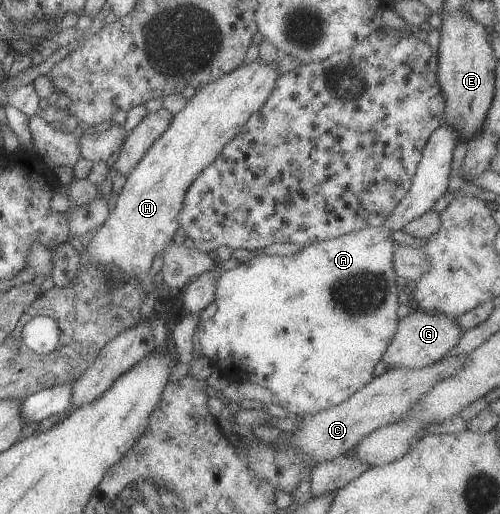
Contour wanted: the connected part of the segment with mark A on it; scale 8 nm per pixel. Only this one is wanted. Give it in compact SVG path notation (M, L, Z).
M447 123L438 127L430 135L429 141L422 149L422 158L417 167L417 171L412 179L411 187L407 195L397 204L393 209L391 215L385 220L381 226L371 225L367 229L351 232L338 238L330 240L323 240L314 244L305 246L303 250L296 254L286 256L278 256L277 254L269 256L267 254L256 253L244 264L239 265L230 270L224 270L220 273L217 287L216 287L216 303L217 311L215 315L209 320L203 320L199 328L199 343L203 355L207 356L216 369L221 369L223 375L229 377L237 377L239 381L246 381L266 387L270 389L278 399L278 404L288 409L292 416L301 418L306 415L313 415L320 411L328 410L330 407L335 407L337 404L343 403L349 399L358 389L365 387L375 375L373 370L375 365L382 360L383 354L387 351L389 344L393 341L394 335L398 330L397 309L399 309L398 297L401 293L397 291L396 271L394 268L394 251L393 239L391 235L398 229L403 229L409 222L421 217L426 211L433 210L433 205L440 198L443 197L449 185L449 173L451 169L451 161L453 161L453 151L458 144L458 131Z

